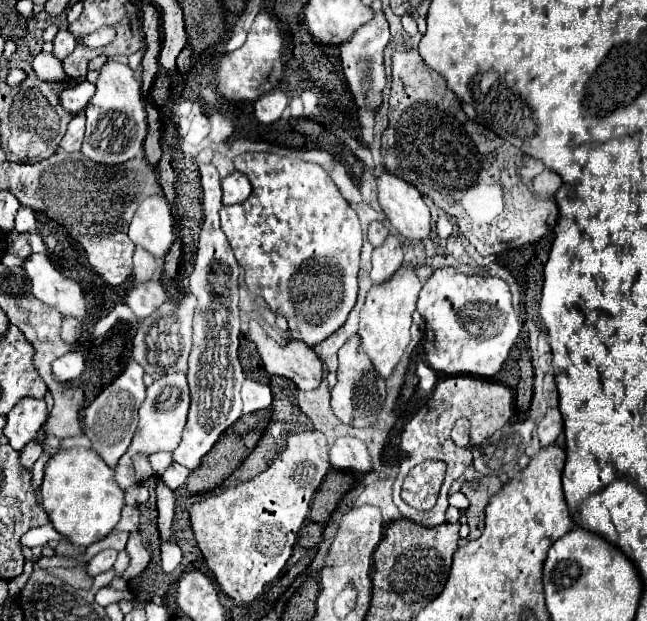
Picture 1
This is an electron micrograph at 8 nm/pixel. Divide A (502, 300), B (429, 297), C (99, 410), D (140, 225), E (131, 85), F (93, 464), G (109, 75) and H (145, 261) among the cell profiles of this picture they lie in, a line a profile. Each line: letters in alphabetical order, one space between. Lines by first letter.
A B
C
D
E G
F
H

